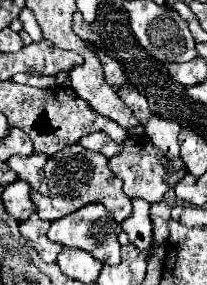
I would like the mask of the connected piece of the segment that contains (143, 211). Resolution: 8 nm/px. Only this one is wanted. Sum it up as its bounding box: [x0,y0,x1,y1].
[122,199,158,255]

